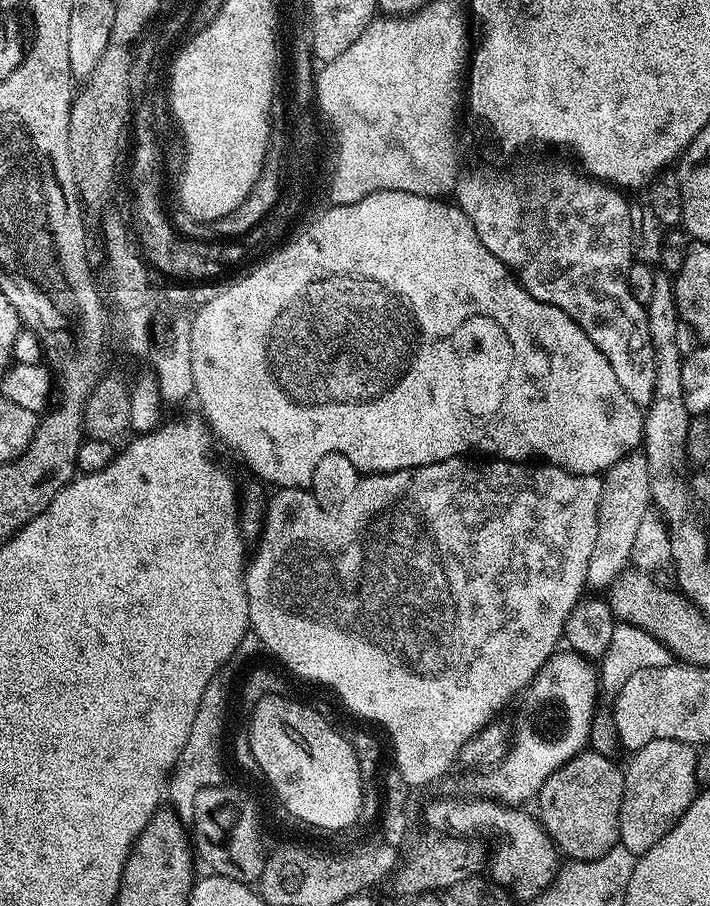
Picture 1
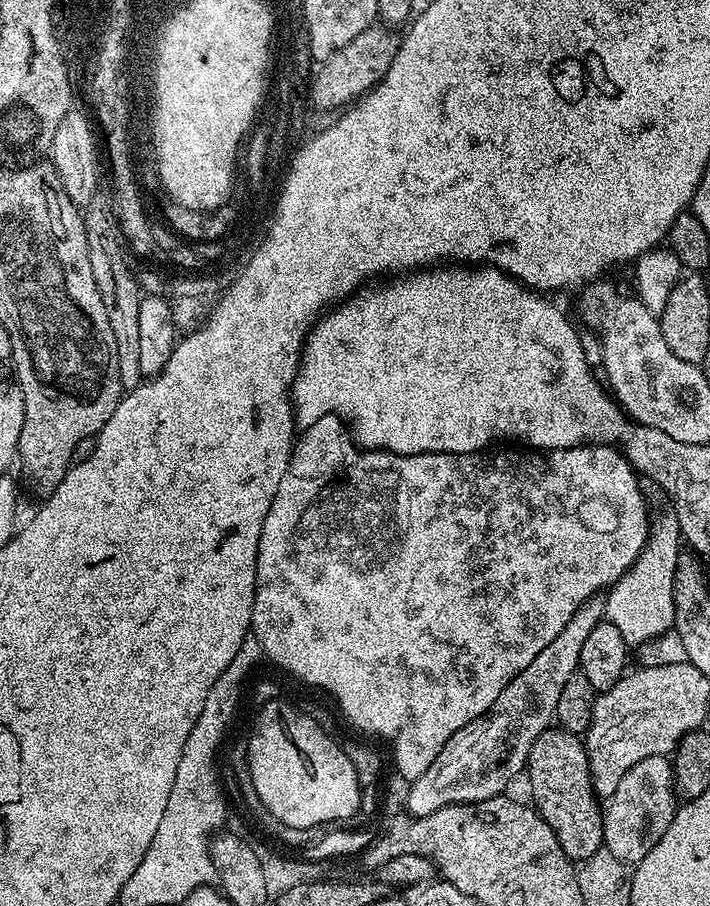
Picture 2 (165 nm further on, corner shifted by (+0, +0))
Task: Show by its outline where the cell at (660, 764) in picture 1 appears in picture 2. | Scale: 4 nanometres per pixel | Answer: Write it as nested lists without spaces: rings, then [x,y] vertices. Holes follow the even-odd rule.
[[[668,756],[642,758],[618,782],[618,790],[607,797],[603,809],[604,842],[603,847],[623,864],[635,866],[666,834],[678,807],[676,774],[674,764]],[[608,804],[608,808],[607,808]]]

